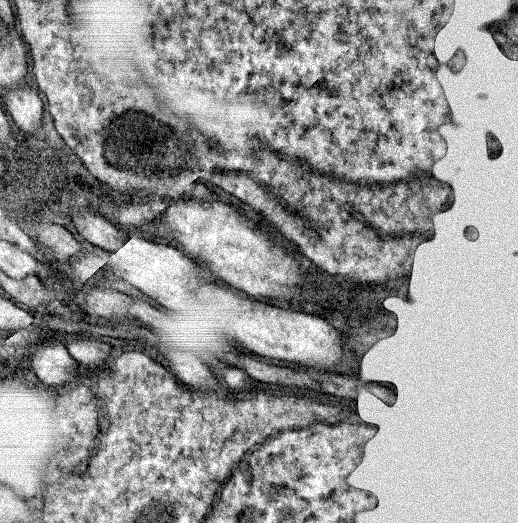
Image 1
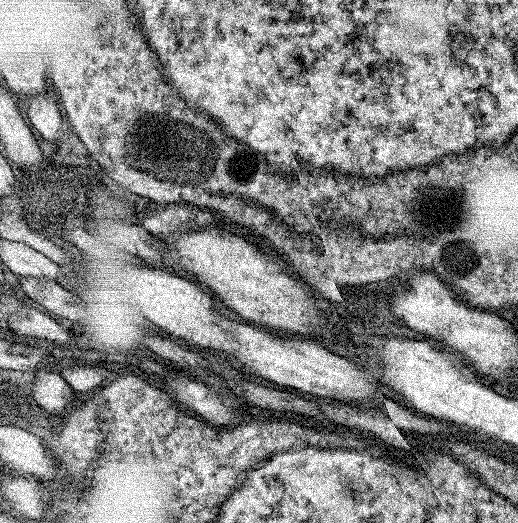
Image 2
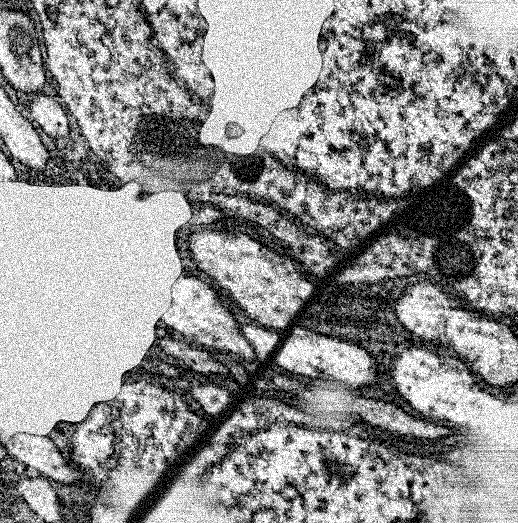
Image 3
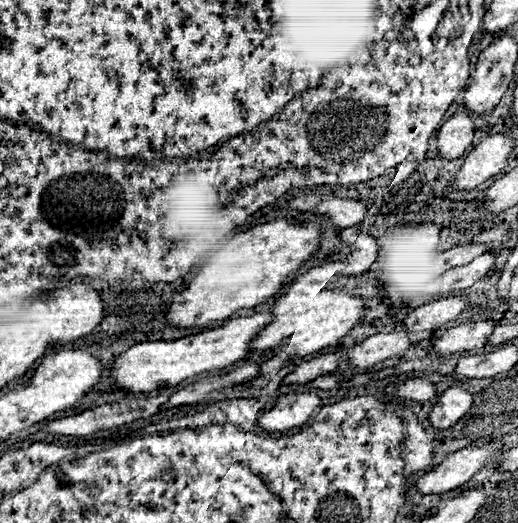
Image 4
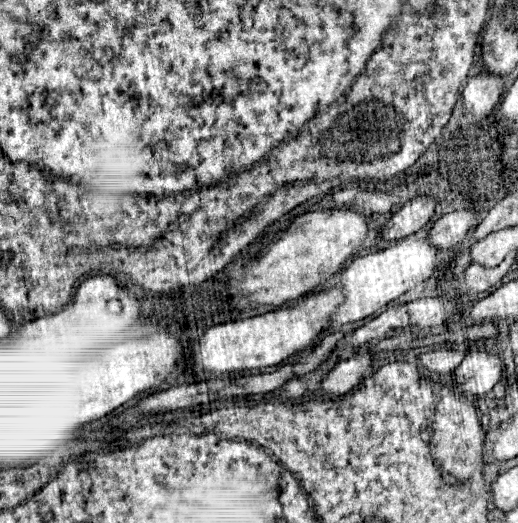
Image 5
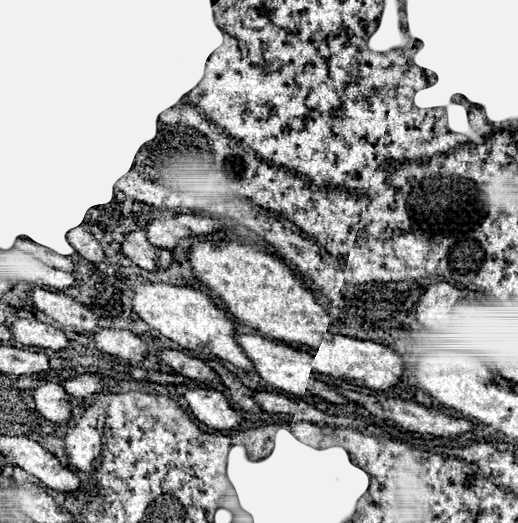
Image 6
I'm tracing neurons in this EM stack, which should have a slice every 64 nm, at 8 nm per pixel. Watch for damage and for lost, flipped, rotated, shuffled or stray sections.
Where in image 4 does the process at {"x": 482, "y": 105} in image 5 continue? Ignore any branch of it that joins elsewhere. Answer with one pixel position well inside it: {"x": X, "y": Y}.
{"x": 455, "y": 135}

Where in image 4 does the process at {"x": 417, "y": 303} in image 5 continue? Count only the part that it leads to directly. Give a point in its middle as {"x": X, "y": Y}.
{"x": 375, "y": 348}

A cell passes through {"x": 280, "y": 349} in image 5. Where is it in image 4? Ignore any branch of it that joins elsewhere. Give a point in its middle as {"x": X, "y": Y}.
{"x": 144, "y": 368}

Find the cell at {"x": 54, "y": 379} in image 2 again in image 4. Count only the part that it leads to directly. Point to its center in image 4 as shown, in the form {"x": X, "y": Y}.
{"x": 452, "y": 403}

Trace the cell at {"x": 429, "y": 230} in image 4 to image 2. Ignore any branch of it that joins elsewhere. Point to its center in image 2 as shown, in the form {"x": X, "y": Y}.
{"x": 82, "y": 240}

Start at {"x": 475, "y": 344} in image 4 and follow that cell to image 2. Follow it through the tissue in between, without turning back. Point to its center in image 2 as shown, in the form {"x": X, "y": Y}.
{"x": 30, "y": 322}

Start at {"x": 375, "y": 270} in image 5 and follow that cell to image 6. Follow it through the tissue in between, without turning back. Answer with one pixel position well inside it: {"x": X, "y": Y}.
{"x": 183, "y": 315}

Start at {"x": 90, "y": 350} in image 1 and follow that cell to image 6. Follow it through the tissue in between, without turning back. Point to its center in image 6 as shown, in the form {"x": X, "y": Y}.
{"x": 81, "y": 386}

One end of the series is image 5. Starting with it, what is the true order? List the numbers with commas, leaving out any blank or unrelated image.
5, 1, 2, 3, 6, 4

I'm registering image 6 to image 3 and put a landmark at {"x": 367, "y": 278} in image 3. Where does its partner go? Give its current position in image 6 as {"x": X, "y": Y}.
{"x": 384, "y": 277}

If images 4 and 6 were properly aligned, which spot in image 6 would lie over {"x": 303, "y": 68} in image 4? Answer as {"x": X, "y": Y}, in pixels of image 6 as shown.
{"x": 217, "y": 95}

